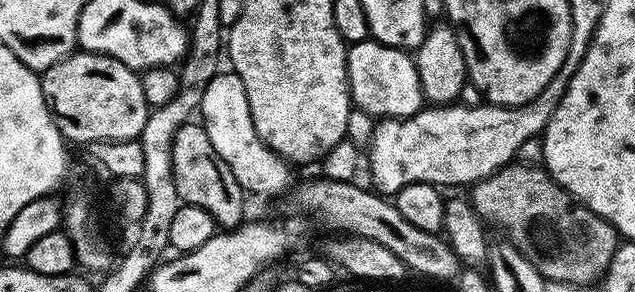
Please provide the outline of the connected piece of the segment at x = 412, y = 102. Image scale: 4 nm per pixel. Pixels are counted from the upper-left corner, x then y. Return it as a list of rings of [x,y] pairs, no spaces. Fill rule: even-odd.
[[[369,37],[353,43],[348,52],[348,90],[352,102],[368,115],[384,119],[408,119],[425,106],[424,90],[418,81],[416,60],[407,50],[387,47]]]

